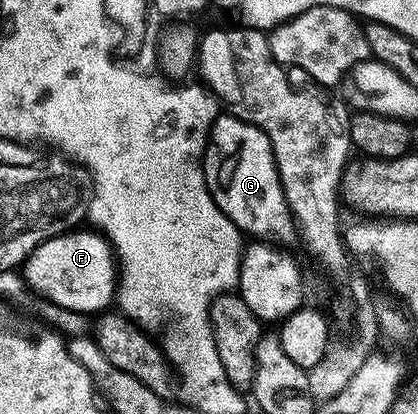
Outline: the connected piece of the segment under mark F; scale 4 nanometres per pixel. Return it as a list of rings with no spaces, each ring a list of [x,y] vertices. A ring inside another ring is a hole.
[[[69,231],[60,233],[42,242],[29,255],[22,266],[22,274],[27,281],[27,286],[36,291],[47,303],[54,304],[57,310],[69,309],[72,313],[96,313],[100,315],[113,304],[118,288],[118,258],[114,252],[111,241],[100,231],[80,233]]]

